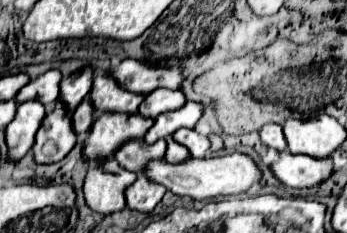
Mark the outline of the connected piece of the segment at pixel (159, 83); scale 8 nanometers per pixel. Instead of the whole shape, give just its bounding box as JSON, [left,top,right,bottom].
[110,59,182,95]

